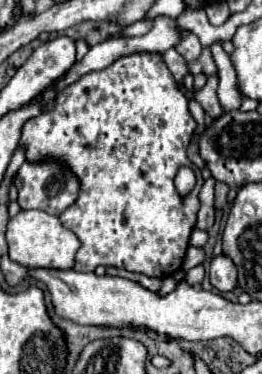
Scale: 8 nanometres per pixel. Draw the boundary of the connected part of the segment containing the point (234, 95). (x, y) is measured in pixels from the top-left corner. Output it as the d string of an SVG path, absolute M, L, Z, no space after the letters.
M221 42L213 44L213 58L219 70L219 86L217 86L217 98L221 108L227 110L237 110L243 102L243 94L239 92L239 82L237 82L237 72L231 62L231 56L223 50Z

